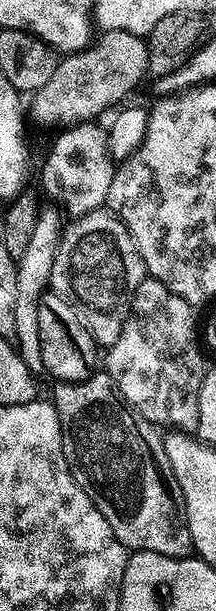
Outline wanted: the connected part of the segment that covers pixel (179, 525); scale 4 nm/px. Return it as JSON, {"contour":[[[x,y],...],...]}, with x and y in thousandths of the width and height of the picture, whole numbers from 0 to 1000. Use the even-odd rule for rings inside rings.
{"contour":[[[449,607],[394,624],[264,624],[250,632],[236,660],[282,682],[292,745],[310,751],[329,777],[347,791],[384,797],[421,823],[458,830],[477,849],[495,849],[514,869],[532,869],[551,889],[569,889],[602,902],[718,902],[778,912],[880,910],[898,903],[894,884],[843,835],[810,813],[801,822],[801,813],[727,769],[727,755],[653,710],[657,697],[639,684],[588,668],[505,612]]]}

